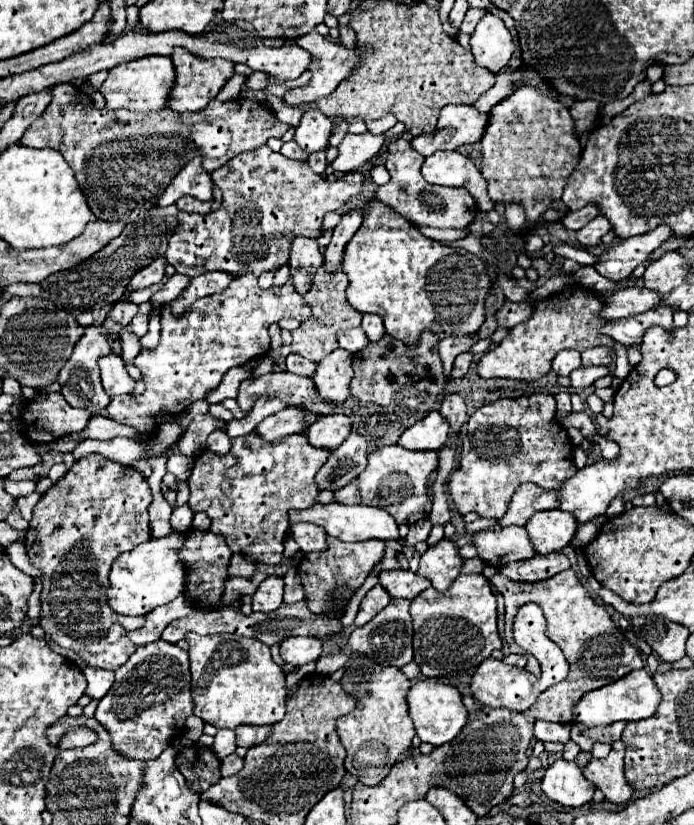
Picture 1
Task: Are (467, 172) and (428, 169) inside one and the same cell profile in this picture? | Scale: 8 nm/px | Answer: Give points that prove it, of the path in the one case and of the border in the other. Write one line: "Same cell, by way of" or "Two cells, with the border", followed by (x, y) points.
Same cell, by way of (447, 175)

